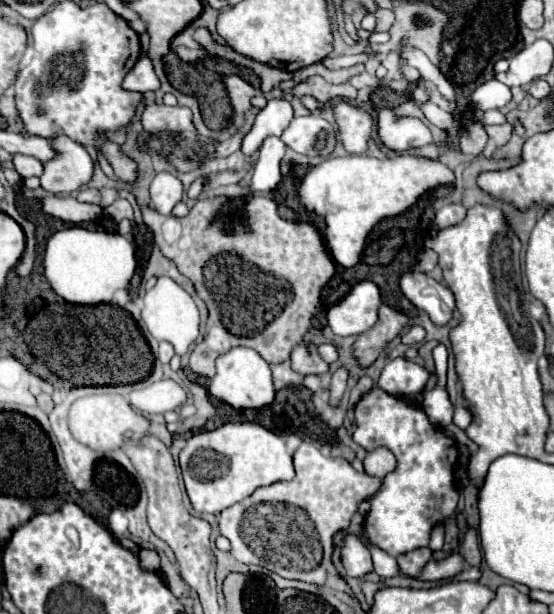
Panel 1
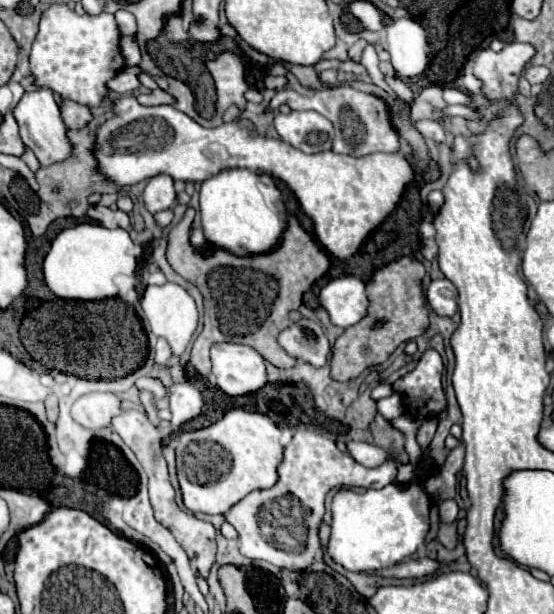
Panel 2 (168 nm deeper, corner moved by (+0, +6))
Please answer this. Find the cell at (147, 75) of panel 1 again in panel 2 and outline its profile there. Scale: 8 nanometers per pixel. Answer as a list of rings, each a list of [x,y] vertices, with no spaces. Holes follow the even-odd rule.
[[[128,67],[126,71],[122,71],[122,73],[118,73],[116,77],[112,77],[112,79],[106,83],[106,87],[108,87],[110,91],[120,93],[120,95],[126,95],[126,93],[130,93],[130,91],[136,91],[136,89],[140,87],[138,73],[140,73],[138,67]]]

